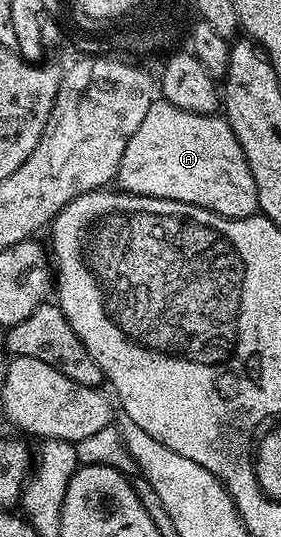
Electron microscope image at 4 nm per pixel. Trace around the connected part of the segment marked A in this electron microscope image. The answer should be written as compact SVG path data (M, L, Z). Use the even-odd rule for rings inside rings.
M155 99L151 103L147 115L143 115L143 123L139 123L139 131L135 131L135 135L131 135L131 139L123 151L123 159L121 160L121 166L117 169L115 181L116 184L121 184L118 186L124 192L134 193L140 197L158 197L159 199L171 199L179 203L191 203L195 207L203 207L207 211L218 213L220 217L251 217L258 212L255 178L251 175L251 167L247 167L247 155L243 155L243 147L239 147L239 139L235 139L235 131L231 131L231 127L224 116L183 111L183 107L175 107L164 99Z

